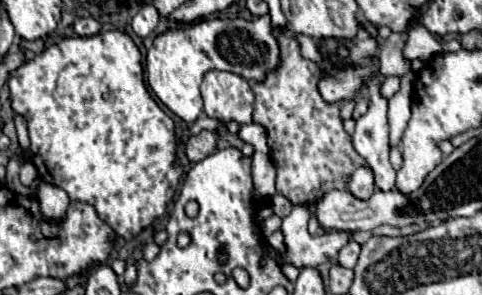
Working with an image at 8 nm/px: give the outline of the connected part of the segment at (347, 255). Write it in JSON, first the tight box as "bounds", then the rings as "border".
{"bounds":[337,242,361,268],"border":[[[349,242],[341,252],[339,252],[339,258],[337,262],[343,264],[345,268],[353,268],[357,264],[357,258],[359,258],[359,250],[361,246],[357,242]]]}

